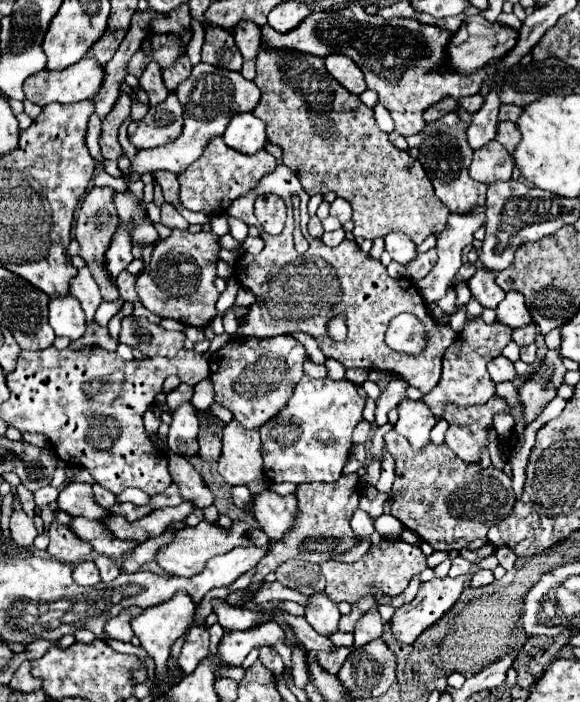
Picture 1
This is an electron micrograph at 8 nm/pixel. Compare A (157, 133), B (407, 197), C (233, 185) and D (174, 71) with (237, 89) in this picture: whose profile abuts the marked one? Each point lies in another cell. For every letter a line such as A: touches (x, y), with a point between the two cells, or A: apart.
A: touches (181, 127)
B: touches (260, 94)
C: touches (201, 153)
D: touches (183, 80)

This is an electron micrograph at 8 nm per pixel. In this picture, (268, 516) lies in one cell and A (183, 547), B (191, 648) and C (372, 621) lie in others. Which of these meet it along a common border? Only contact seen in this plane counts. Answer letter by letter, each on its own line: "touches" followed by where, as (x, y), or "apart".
A: touches (262, 530)
B: apart
C: apart

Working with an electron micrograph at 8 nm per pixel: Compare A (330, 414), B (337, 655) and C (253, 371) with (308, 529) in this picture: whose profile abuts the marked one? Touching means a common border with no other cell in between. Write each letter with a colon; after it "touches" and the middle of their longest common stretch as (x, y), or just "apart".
A: touches (320, 481)
B: apart
C: apart

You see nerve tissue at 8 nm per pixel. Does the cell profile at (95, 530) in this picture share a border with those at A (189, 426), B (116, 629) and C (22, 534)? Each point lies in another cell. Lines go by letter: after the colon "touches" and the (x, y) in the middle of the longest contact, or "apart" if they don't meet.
A: apart
B: apart
C: apart

